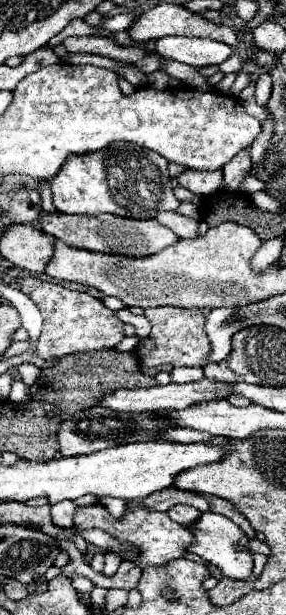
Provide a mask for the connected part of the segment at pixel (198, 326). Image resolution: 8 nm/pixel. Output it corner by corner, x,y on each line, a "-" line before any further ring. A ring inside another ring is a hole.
157,306
157,308
147,308
143,312
151,320
151,338
155,338
155,350
141,358
141,364
151,368
151,366
207,366
207,358
211,356
211,344
209,338
203,330
205,316
199,308
173,308
173,306

